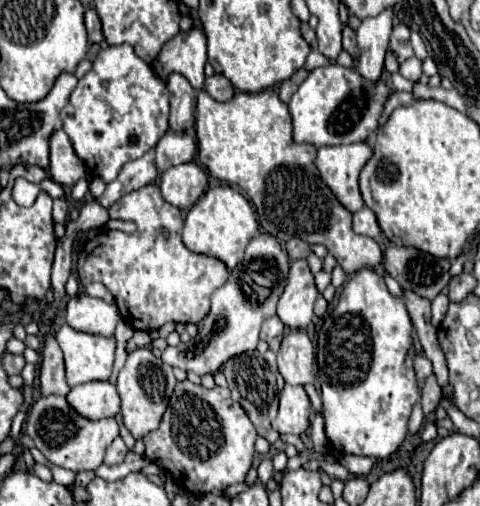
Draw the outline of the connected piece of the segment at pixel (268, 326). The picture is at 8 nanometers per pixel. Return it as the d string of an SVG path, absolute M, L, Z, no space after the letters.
M274 316L274 318L268 318L268 320L262 324L260 338L262 338L262 340L266 340L266 342L270 342L272 338L280 336L282 332L284 332L284 324L282 324L282 320L280 320L278 316Z

